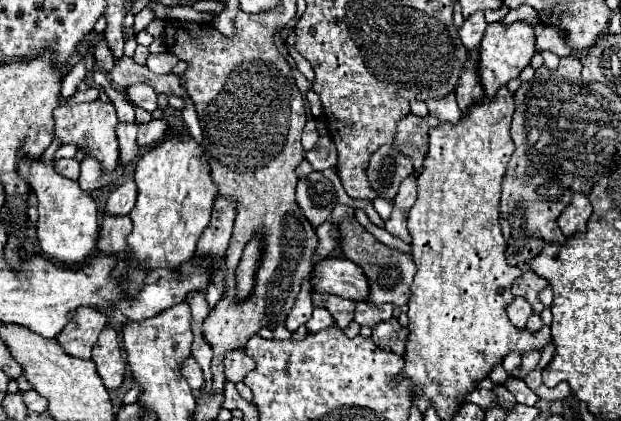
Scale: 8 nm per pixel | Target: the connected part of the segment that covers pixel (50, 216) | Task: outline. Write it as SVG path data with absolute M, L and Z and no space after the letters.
M21 161L19 175L31 185L39 199L39 221L37 237L41 249L57 259L61 265L79 265L91 257L99 239L97 203L85 191L81 191L77 181L59 175L53 163L43 161Z

